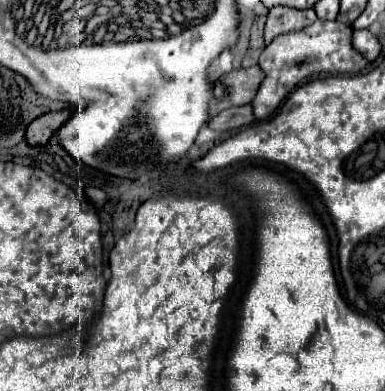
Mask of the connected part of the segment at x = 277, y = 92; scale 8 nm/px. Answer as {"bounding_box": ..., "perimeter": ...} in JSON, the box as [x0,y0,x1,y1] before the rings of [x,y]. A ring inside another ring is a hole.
{"bounding_box":[251,20,369,122],"perimeter":[[[317,20],[311,26],[305,26],[303,30],[295,30],[289,34],[277,36],[265,50],[261,52],[259,66],[265,72],[263,82],[259,84],[259,90],[251,102],[253,106],[253,116],[257,122],[269,118],[279,104],[287,98],[293,88],[297,88],[303,80],[323,74],[323,72],[359,72],[363,70],[369,62],[351,46],[351,26],[343,26],[339,22],[331,20]]]}

